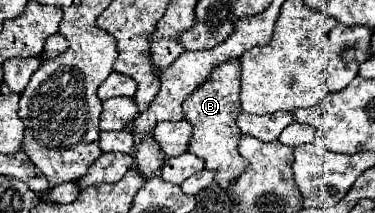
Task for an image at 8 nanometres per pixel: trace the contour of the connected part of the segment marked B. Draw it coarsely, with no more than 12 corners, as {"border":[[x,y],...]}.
{"border":[[241,62],[213,68],[183,102],[189,154],[227,188],[247,166]]}

